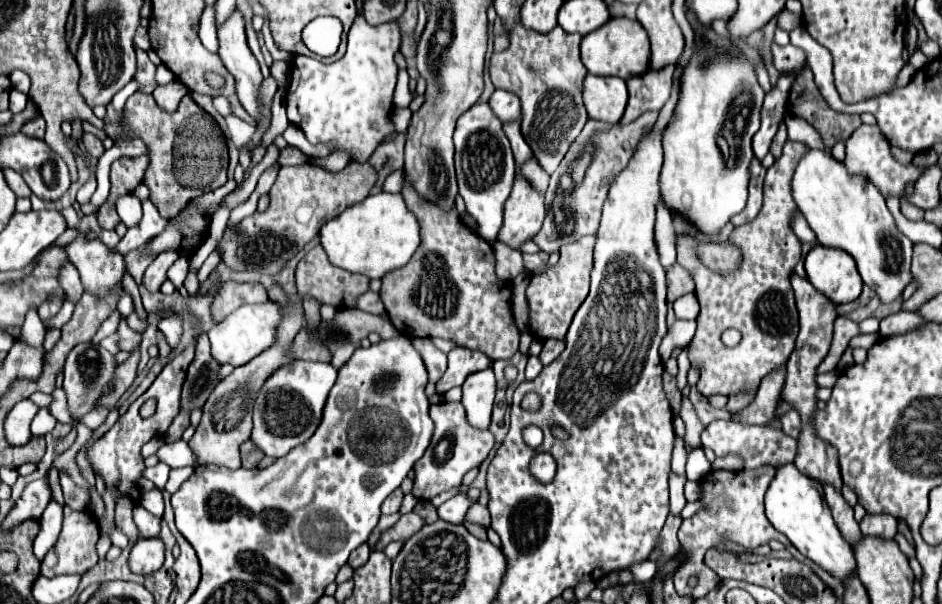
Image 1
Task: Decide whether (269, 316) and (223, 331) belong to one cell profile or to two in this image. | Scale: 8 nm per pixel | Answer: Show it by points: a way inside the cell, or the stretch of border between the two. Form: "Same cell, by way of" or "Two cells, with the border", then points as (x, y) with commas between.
Same cell, by way of (247, 326)

